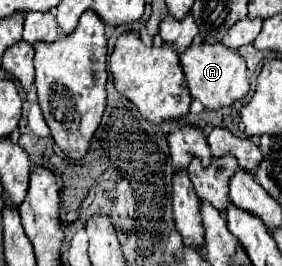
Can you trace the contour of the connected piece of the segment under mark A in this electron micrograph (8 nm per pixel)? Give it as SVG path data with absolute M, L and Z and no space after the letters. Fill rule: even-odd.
M193 42L181 54L181 66L183 66L185 82L187 82L191 96L197 98L207 110L217 110L217 108L229 106L249 92L245 58L237 50L231 50L229 46L225 46L221 42L217 42L217 44Z

